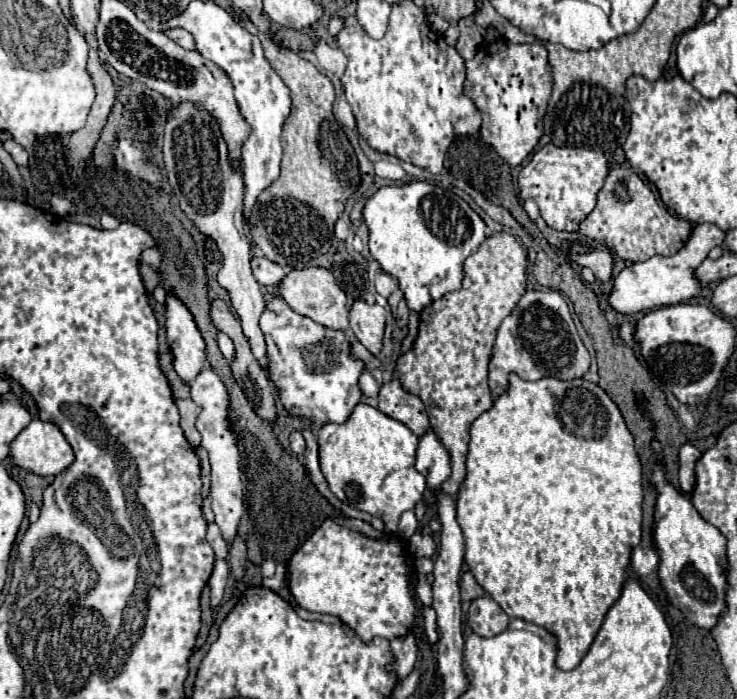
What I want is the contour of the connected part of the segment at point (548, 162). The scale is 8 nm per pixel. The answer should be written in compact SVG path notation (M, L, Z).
M553 143L539 149L531 161L519 173L519 191L521 197L533 197L539 205L541 217L555 231L575 233L587 215L595 209L597 193L607 179L609 167L601 151L575 149L575 147L555 147Z

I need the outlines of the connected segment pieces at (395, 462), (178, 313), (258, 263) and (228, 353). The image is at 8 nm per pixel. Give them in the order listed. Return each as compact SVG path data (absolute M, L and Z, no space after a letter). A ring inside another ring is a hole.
M359 403L345 423L327 423L319 429L319 463L335 497L385 523L389 537L399 531L399 517L423 499L425 477L415 469L417 435L379 409Z
M173 295L167 297L167 343L171 347L173 353L173 367L177 371L177 375L181 377L181 381L185 385L191 385L195 381L195 377L201 373L203 365L205 365L205 341L193 321L193 315L187 311L187 307Z
M255 257L255 259L251 259L251 269L253 269L255 279L257 279L261 285L273 285L273 287L277 287L279 281L283 281L283 277L285 277L283 269L281 269L279 265L271 263L271 261L265 259L265 257Z
M217 333L217 345L219 345L221 353L225 355L225 359L227 359L227 361L233 361L233 357L235 357L235 349L233 349L231 339L229 339L227 335L223 335L223 333Z

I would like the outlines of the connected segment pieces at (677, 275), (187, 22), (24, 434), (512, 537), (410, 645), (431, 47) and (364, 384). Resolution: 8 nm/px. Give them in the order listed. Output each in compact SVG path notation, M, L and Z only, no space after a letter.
M691 237L677 255L671 255L671 257L655 255L643 263L627 265L613 279L613 293L609 297L609 303L619 313L637 313L643 309L677 305L687 299L693 299L701 293L701 281L695 277L697 265L699 261L695 261L695 239Z
M193 1L185 13L169 21L163 21L157 29L165 31L173 27L187 29L197 41L197 51L209 61L213 61L215 65L219 65L219 69L223 69L227 77L231 77L239 113L243 113L243 119L251 125L251 133L243 143L243 153L241 153L241 163L245 171L243 203L245 203L245 217L249 217L257 201L257 195L279 177L279 161L281 161L279 137L281 137L283 121L289 115L289 105L291 105L289 89L265 59L259 39L249 39L249 31L239 27L233 21L233 17L225 9L219 9L215 3Z
M33 419L11 443L15 465L35 475L59 475L75 461L69 441L55 423Z
M511 373L507 391L501 397L497 397L493 401L493 407L485 411L479 419L475 419L475 423L471 425L467 475L457 495L457 521L465 539L465 563L469 571L475 575L477 583L501 605L501 609L509 617L531 621L539 627L545 627L549 633L557 637L557 667L563 671L575 669L581 663L605 619L605 613L621 595L631 551L641 539L641 503L641 463L633 449L633 437L627 431L625 421L611 397L591 381L559 381L555 377L525 381L517 373Z
M409 633L405 637L399 637L399 639L391 641L391 649L393 649L393 655L395 655L395 665L389 665L389 669L397 671L399 679L405 679L413 671L415 659L417 659L415 635Z
M413 1L393 5L387 33L383 39L373 39L359 25L357 17L347 17L345 27L337 35L337 47L349 59L347 69L341 77L345 97L353 107L357 129L361 137L379 153L393 155L401 161L423 167L431 173L443 171L443 161L449 145L459 135L473 135L481 127L481 115L473 101L465 95L465 59L455 47L447 45L443 35L433 31L425 21L425 11Z
M363 371L363 375L359 377L359 389L365 397L377 397L379 383L369 375L369 371Z

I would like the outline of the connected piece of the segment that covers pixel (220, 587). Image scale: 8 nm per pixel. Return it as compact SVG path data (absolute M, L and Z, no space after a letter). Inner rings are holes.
M217 559L215 561L215 569L213 575L209 579L209 589L211 589L211 607L215 609L225 593L225 585L227 585L227 577L229 577L229 565L225 559Z

